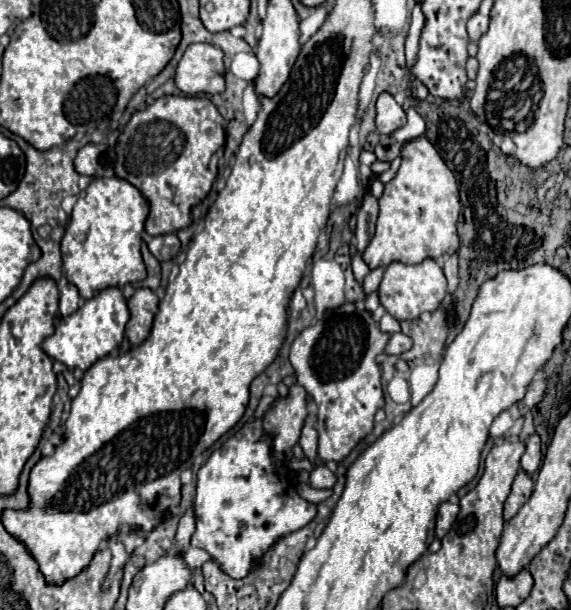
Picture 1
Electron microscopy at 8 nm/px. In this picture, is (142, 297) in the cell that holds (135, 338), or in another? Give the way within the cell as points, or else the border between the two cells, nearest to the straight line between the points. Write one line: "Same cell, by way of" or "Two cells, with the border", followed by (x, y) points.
Same cell, by way of (133, 335)

